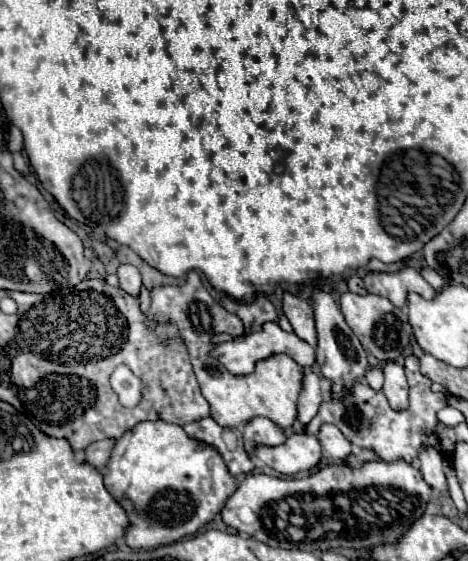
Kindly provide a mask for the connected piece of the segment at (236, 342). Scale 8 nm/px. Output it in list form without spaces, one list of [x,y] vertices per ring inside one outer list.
[[[265,323],[261,331],[253,333],[253,335],[247,335],[247,337],[241,337],[241,339],[233,339],[229,343],[217,343],[213,349],[211,349],[211,355],[215,355],[219,359],[219,363],[225,365],[225,369],[231,373],[231,375],[251,375],[251,371],[255,369],[255,363],[259,359],[267,359],[271,355],[277,355],[277,353],[285,353],[289,357],[293,357],[301,367],[311,367],[315,363],[315,349],[299,339],[295,333],[287,333],[283,331],[277,323]]]

